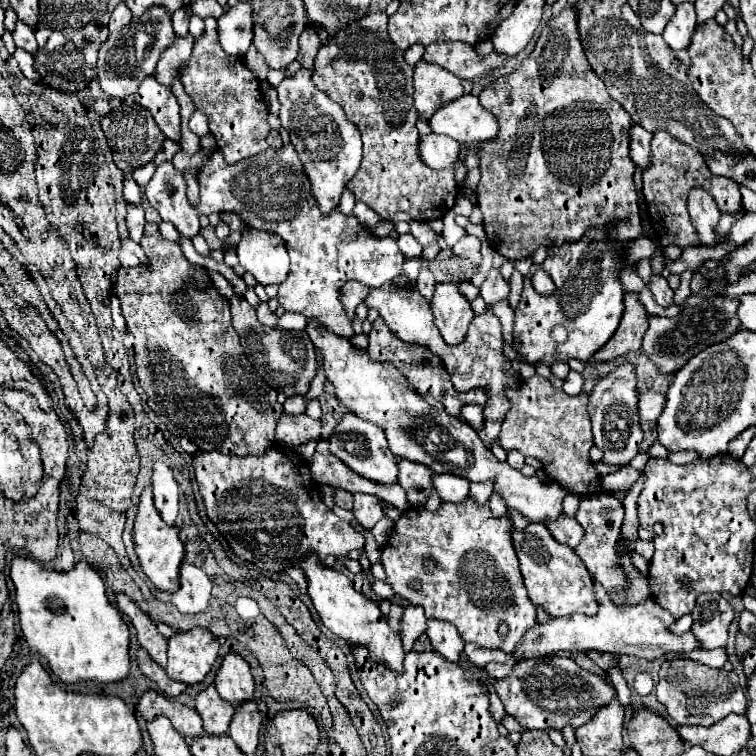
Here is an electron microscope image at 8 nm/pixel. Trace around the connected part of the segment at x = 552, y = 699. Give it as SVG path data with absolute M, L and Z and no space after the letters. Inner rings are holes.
M545 656L543 660L519 660L507 678L495 682L497 696L505 712L515 716L525 730L563 730L565 726L579 728L603 704L615 698L615 690L597 674L583 670L573 658Z

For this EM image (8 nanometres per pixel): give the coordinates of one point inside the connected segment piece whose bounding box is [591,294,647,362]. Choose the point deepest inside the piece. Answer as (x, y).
(628, 337)

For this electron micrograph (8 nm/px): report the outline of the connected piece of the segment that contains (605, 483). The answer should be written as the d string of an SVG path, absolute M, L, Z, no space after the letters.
M625 466L617 472L609 472L609 474L603 474L601 472L601 486L605 492L617 492L617 490L623 490L623 488L631 488L635 484L635 480L639 478L639 470L631 468L631 466Z

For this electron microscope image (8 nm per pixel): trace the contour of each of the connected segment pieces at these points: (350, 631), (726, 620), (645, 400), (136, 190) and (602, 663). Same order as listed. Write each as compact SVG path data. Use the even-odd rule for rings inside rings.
M315 554L303 556L303 562L299 562L299 566L303 568L303 572L307 576L307 590L309 590L311 602L313 602L321 622L333 634L347 640L349 644L367 646L369 652L371 652L371 658L375 662L383 664L385 668L401 672L403 658L405 658L405 652L403 652L403 646L401 646L401 636L395 634L387 626L387 622L385 622L381 610L377 608L377 604L373 600L365 598L361 592L357 592L353 588L353 582L343 572L327 568L327 566L321 564L321 560L315 560Z
M701 594L693 608L691 632L701 642L701 648L719 648L719 646L727 644L727 630L729 630L729 624L733 622L733 618L735 618L733 606L721 594Z
M641 392L639 394L639 416L641 416L641 420L655 422L663 410L663 404L665 404L665 396L655 394L655 392Z
M125 178L125 188L123 188L123 198L131 206L141 206L143 204L143 192L139 184L133 178Z
M587 650L585 652L599 668L603 668L603 670L609 670L611 668L611 664L613 664L613 656L611 654L603 654L603 652L595 652L595 650Z

